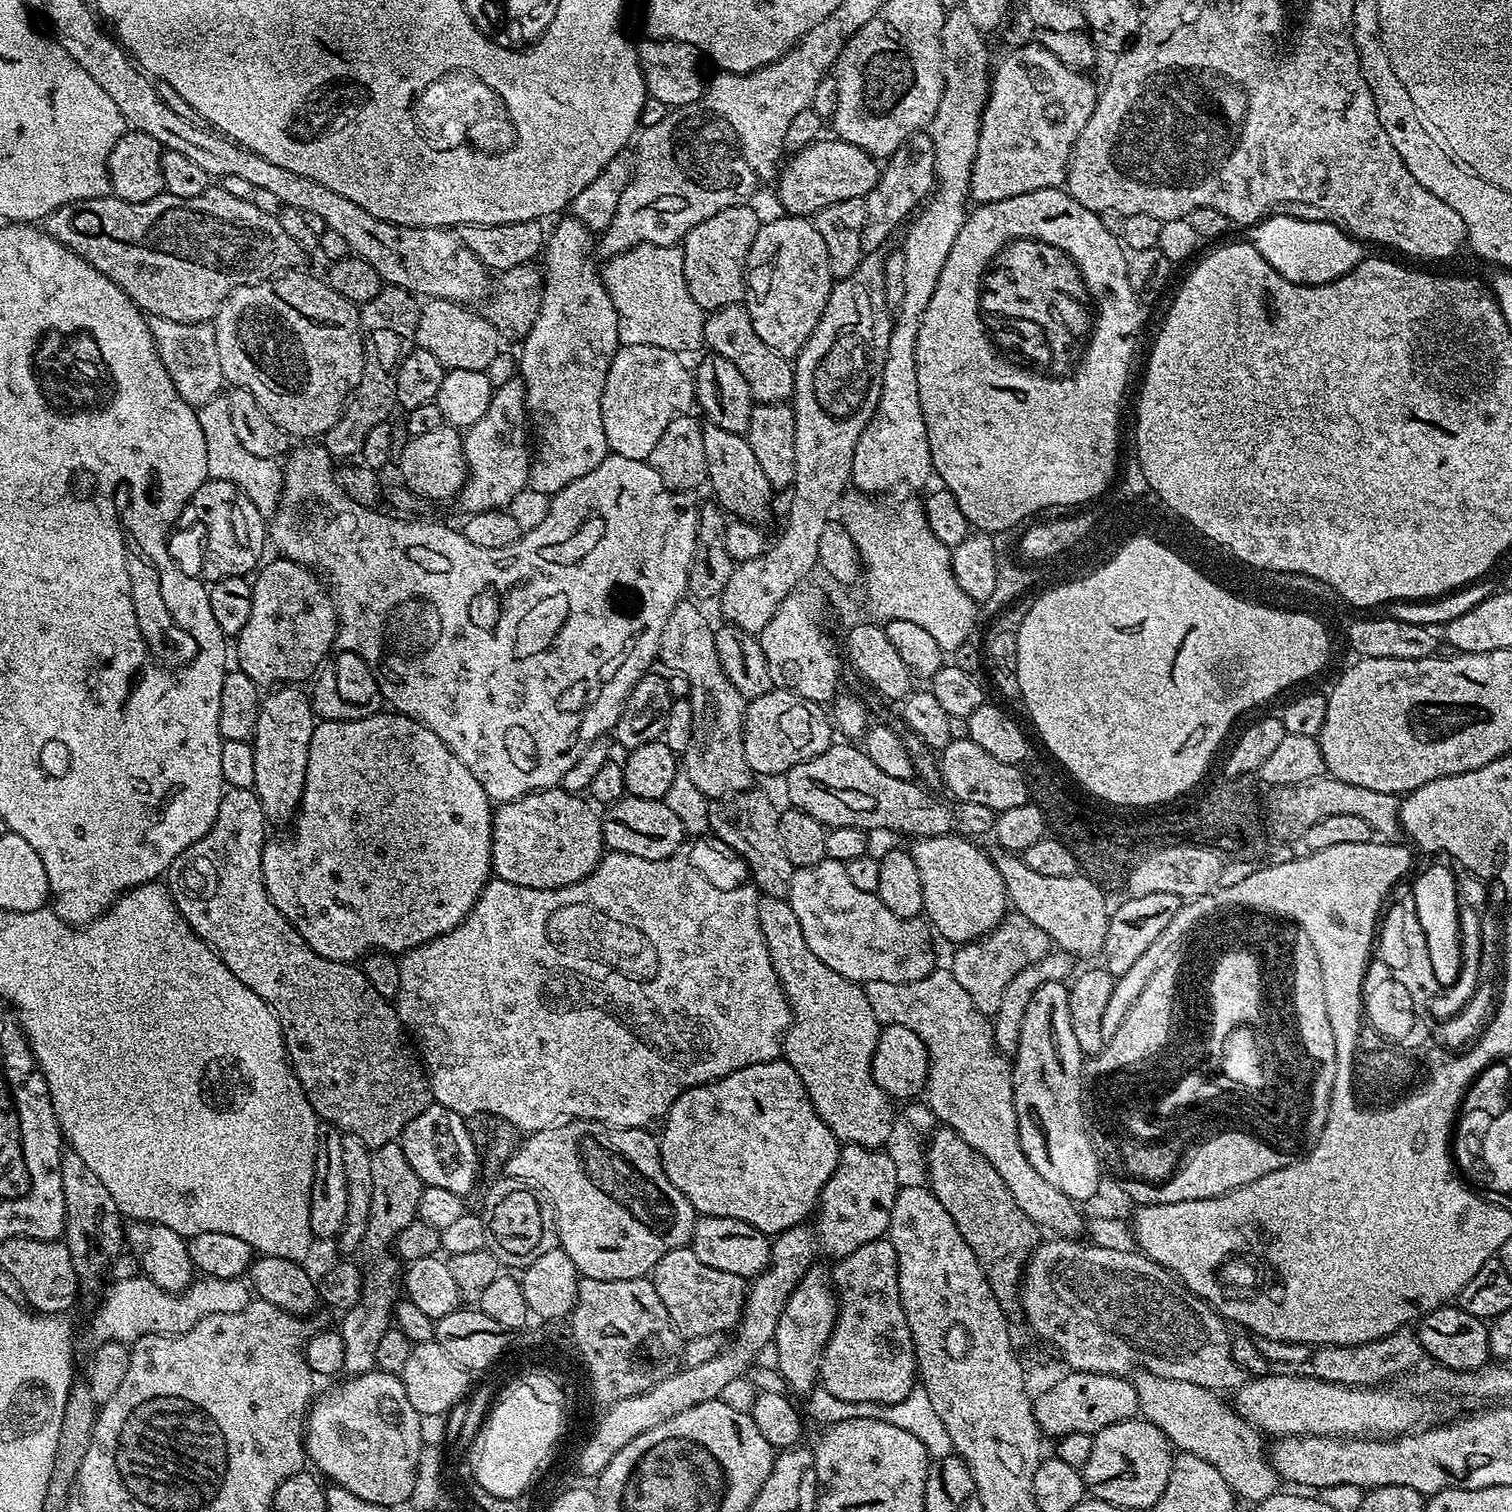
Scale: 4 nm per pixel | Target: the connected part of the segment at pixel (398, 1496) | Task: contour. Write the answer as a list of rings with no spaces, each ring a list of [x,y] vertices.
[[[373,1370],[361,1376],[341,1379],[329,1392],[315,1397],[308,1410],[304,1430],[304,1451],[309,1465],[325,1481],[337,1488],[350,1490],[366,1502],[374,1502],[395,1509],[395,1504],[407,1505],[414,1489],[420,1442],[420,1415],[406,1398],[406,1386],[394,1372]]]

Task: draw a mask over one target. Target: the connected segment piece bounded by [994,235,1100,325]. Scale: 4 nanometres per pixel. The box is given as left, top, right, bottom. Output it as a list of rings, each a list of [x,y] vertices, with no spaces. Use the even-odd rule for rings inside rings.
[[[1008,236],[1008,247],[1004,250],[1008,255],[1006,262],[1002,262],[1006,268],[1002,270],[1004,274],[994,274],[994,288],[996,290],[1006,290],[1012,292],[1014,296],[1028,298],[1030,302],[1030,318],[1042,318],[1044,316],[1044,290],[1066,290],[1066,292],[1078,292],[1078,282],[1084,292],[1084,296],[1074,296],[1074,304],[1086,306],[1080,308],[1078,316],[1084,320],[1084,314],[1092,318],[1092,322],[1100,324],[1100,300],[1096,300],[1096,294],[1088,288],[1088,276],[1083,270],[1078,270],[1075,257],[1066,250],[1061,250],[1058,246],[1042,242],[1035,236]],[[1044,264],[1044,272],[1042,272]],[[1040,306],[1040,308],[1038,308]]]

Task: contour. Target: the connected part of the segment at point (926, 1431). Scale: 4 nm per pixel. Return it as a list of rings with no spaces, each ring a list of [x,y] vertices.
[[[918,1384],[912,1388],[911,1394],[904,1398],[902,1402],[892,1405],[843,1402],[840,1398],[835,1398],[822,1386],[814,1388],[808,1399],[810,1399],[808,1410],[811,1416],[816,1421],[822,1422],[821,1425],[837,1424],[849,1418],[874,1418],[876,1421],[888,1422],[890,1425],[899,1426],[902,1430],[914,1434],[926,1446],[929,1457],[933,1459],[944,1459],[953,1453],[950,1436],[948,1436],[942,1420],[936,1416],[930,1396],[926,1393],[923,1385]]]

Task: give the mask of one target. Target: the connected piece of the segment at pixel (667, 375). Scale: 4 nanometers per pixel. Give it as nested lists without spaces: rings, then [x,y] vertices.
[[[621,345],[611,360],[602,396],[602,424],[613,455],[647,461],[670,422],[692,410],[695,379],[682,360],[679,353],[658,346]]]

